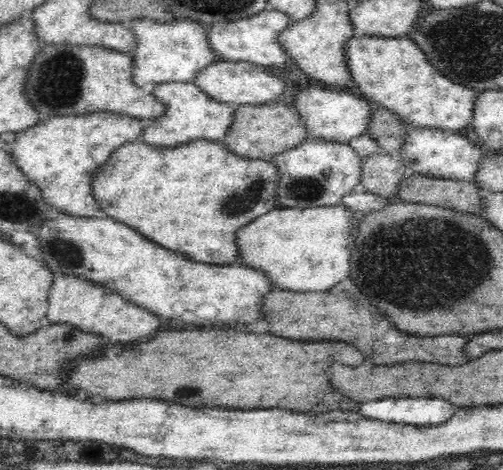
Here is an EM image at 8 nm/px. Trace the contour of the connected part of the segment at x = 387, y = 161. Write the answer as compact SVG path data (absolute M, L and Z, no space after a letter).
M374 152L362 162L359 188L393 200L398 183L409 173L390 153Z

